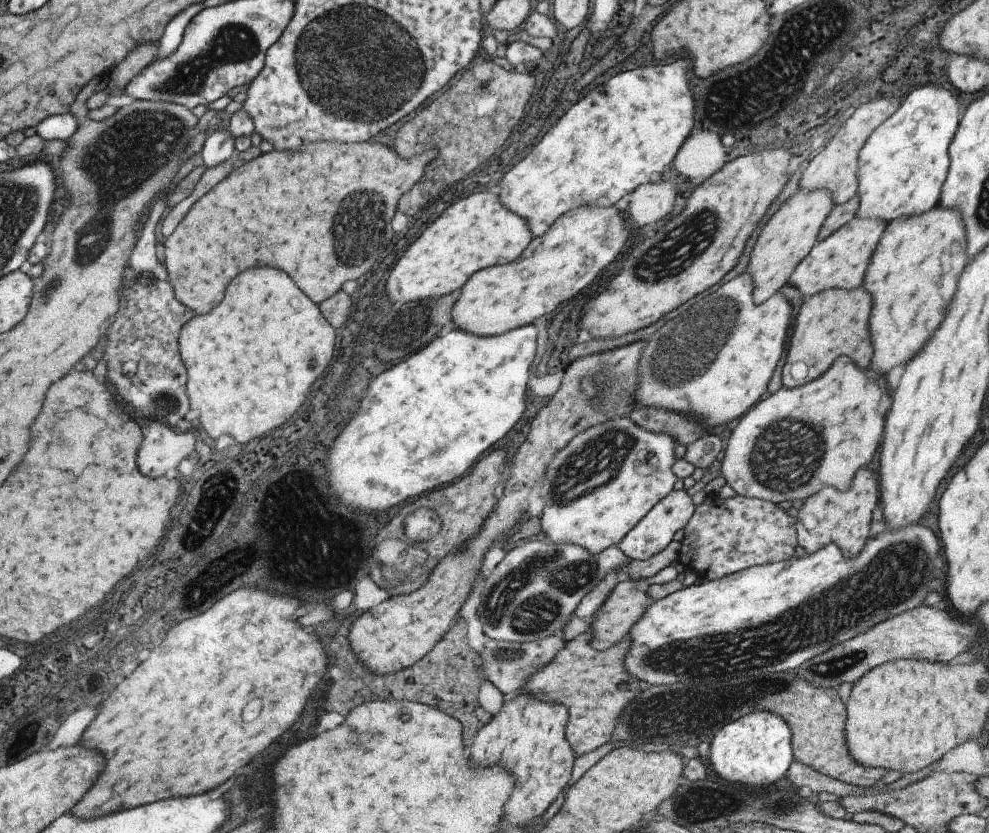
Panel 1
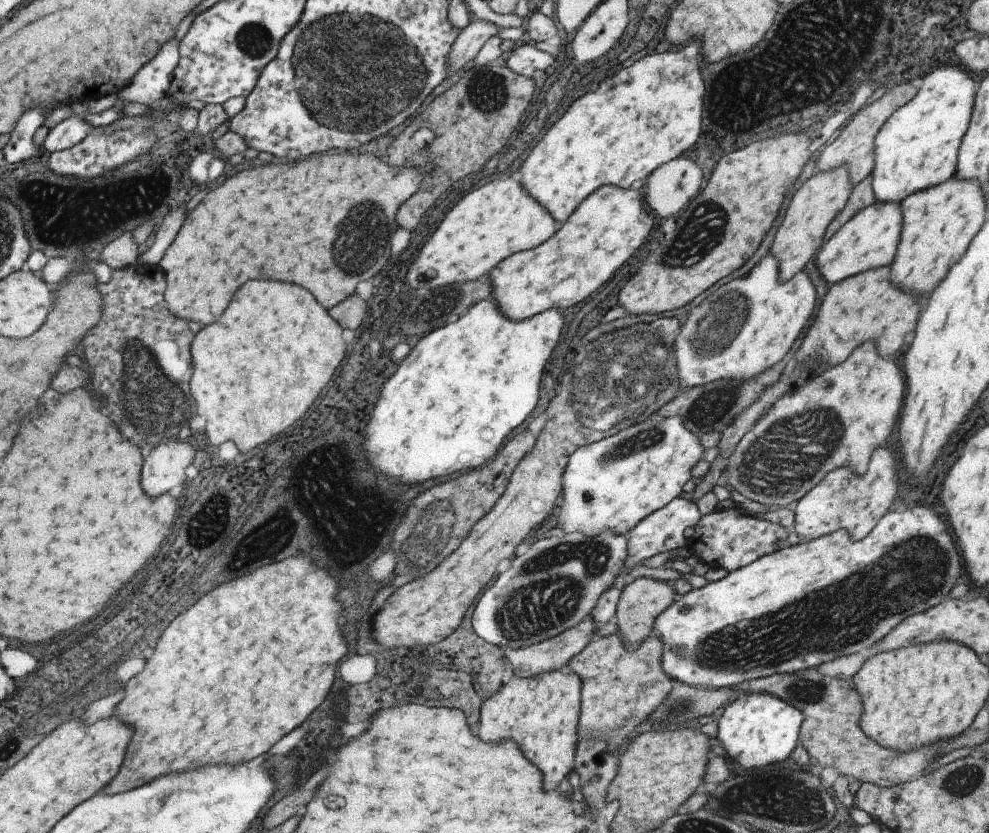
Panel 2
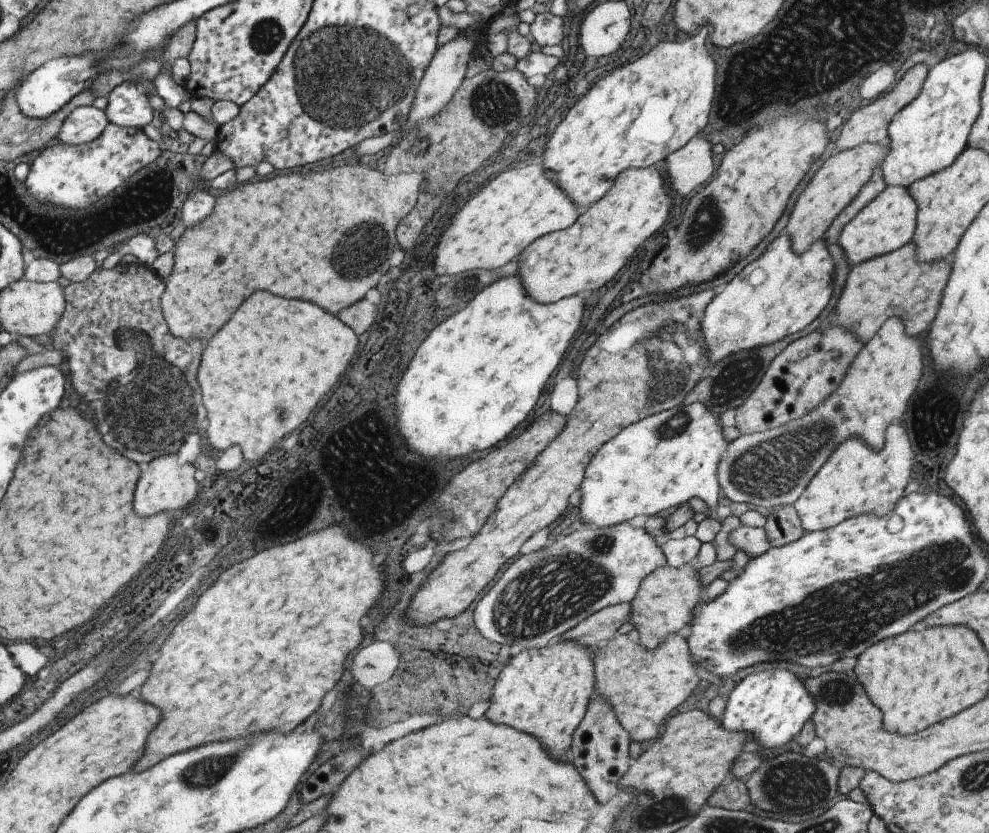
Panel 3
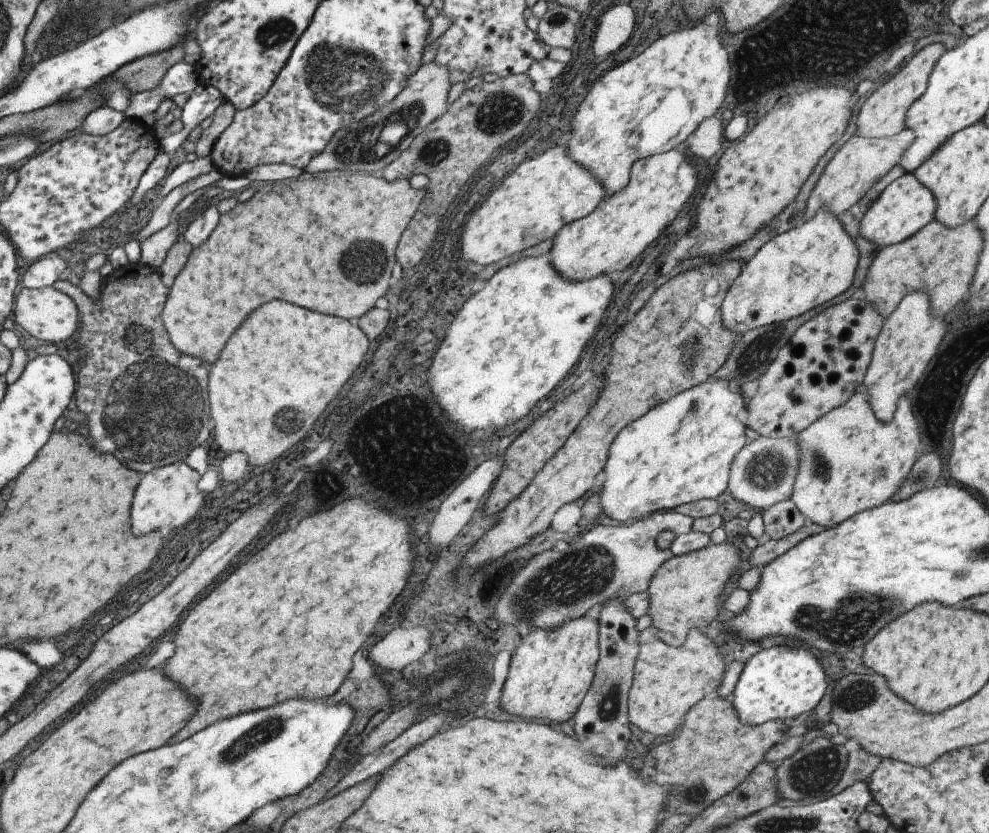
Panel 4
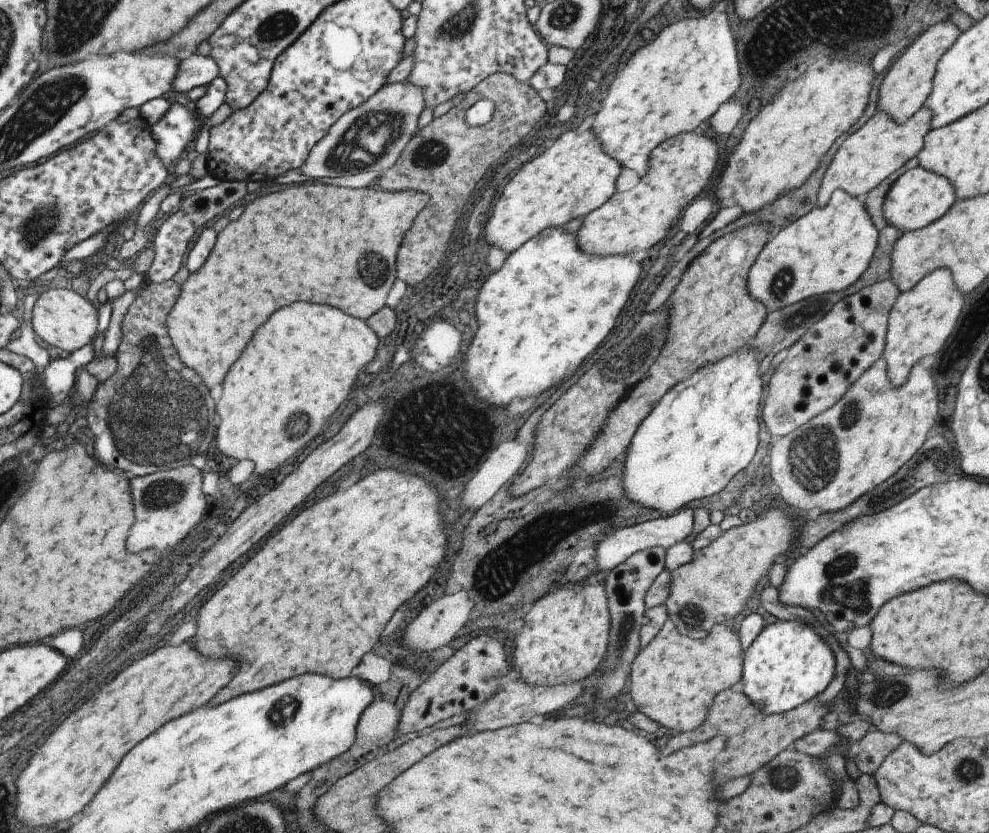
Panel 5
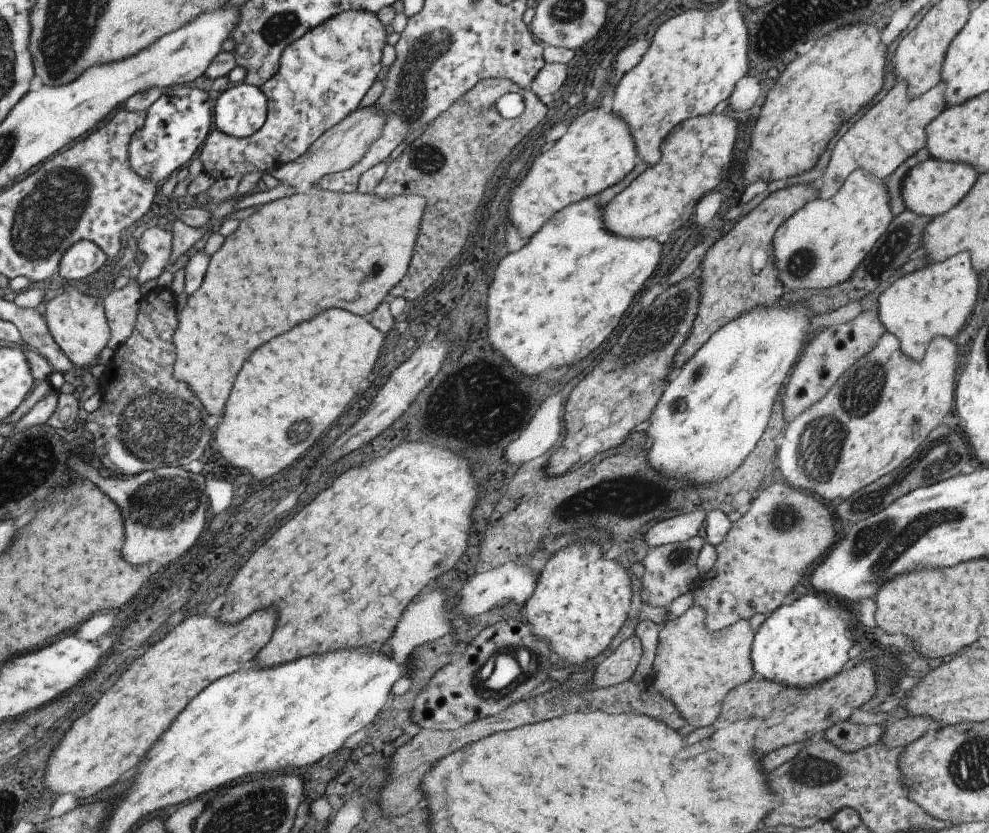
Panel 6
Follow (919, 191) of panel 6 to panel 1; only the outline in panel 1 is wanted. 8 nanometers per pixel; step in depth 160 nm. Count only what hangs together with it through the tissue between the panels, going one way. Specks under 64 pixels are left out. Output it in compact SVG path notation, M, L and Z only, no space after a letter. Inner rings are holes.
M853 217L827 238L817 241L810 248L807 256L791 271L786 284L799 290L803 298L827 289L857 288L861 284L861 276L863 276L865 264L869 262L871 250L875 248L886 224L877 219Z

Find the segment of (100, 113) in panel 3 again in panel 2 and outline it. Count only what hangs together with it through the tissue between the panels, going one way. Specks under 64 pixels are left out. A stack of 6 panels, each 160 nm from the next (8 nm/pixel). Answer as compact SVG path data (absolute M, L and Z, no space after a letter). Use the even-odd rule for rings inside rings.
M75 114L49 130L42 147L50 153L69 149L79 144L92 128L84 116Z

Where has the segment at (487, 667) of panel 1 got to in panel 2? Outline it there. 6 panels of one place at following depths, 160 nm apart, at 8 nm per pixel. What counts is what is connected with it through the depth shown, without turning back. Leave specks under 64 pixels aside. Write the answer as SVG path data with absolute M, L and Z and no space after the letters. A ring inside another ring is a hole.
M583 620L571 628L556 634L554 637L542 640L537 644L532 644L523 648L505 649L503 658L509 663L512 674L517 678L527 679L528 677L537 676L557 669L563 669L566 662L581 652L582 648L593 638L597 625L591 620Z

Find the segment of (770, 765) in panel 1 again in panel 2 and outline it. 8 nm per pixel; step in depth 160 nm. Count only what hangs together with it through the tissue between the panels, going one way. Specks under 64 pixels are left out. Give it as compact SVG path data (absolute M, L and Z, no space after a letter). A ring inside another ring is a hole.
M744 693L724 706L716 722L716 738L725 754L743 770L761 768L789 758L799 738L800 710L765 693Z

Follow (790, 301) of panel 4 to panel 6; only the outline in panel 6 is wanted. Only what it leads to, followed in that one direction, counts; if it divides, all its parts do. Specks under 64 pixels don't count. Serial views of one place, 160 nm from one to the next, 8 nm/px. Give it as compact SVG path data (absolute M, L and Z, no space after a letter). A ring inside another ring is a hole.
M853 171L828 199L813 198L775 229L773 266L783 292L825 289L845 282L893 218L884 182Z

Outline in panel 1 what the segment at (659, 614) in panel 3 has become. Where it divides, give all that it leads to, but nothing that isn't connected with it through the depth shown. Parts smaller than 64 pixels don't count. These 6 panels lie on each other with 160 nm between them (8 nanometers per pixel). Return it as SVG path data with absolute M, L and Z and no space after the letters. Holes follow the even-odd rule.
M631 580L617 582L598 610L587 620L590 624L588 643L602 651L619 642L627 636L627 631L649 602L644 592L633 588Z

